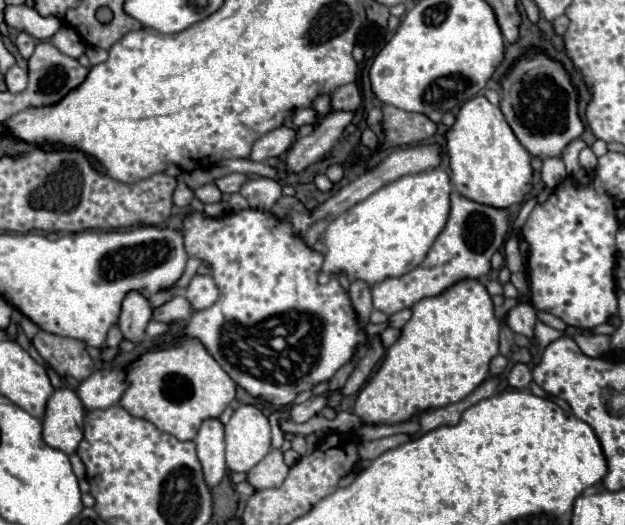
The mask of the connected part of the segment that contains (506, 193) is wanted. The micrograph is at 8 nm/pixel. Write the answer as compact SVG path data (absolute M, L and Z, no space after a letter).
M474 96L460 106L456 122L446 130L444 138L454 190L458 194L480 204L510 208L522 202L524 194L530 192L532 180L530 154L516 140L500 108L490 104L484 96Z

